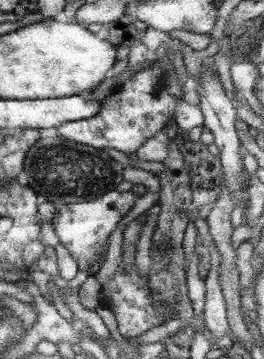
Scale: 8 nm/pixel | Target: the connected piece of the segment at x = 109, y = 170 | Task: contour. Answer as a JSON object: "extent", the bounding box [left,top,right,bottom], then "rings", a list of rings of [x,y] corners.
{"extent":[24,137,124,204],"rings":[[[63,137],[38,139],[27,152],[24,161],[28,184],[39,193],[41,201],[59,204],[93,201],[117,189],[123,180],[124,165],[107,154],[107,151]]]}

